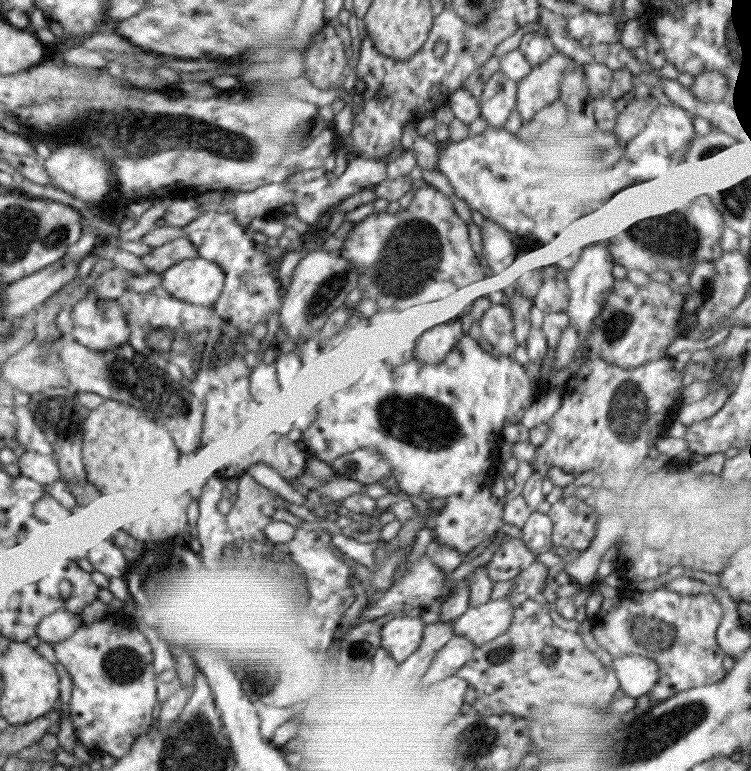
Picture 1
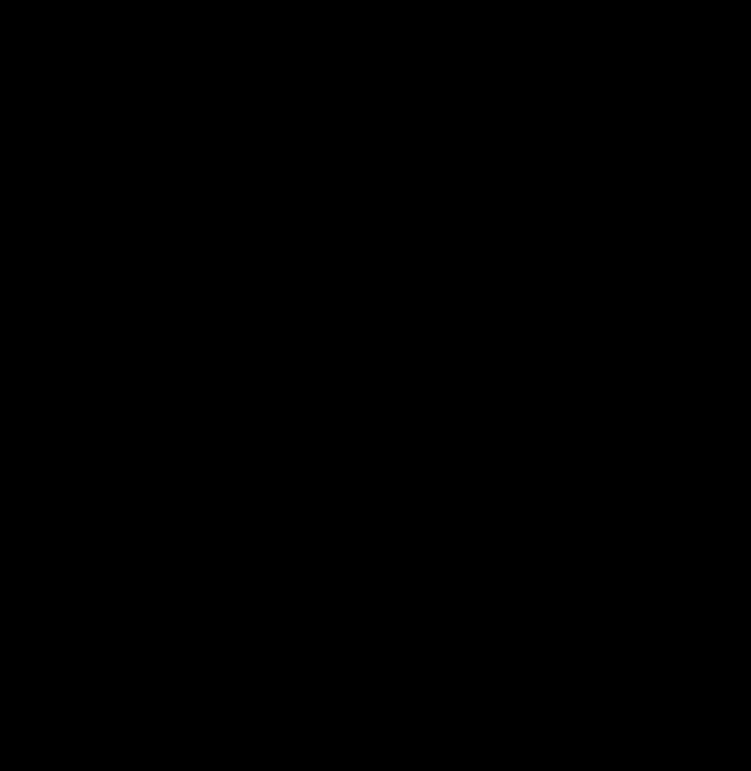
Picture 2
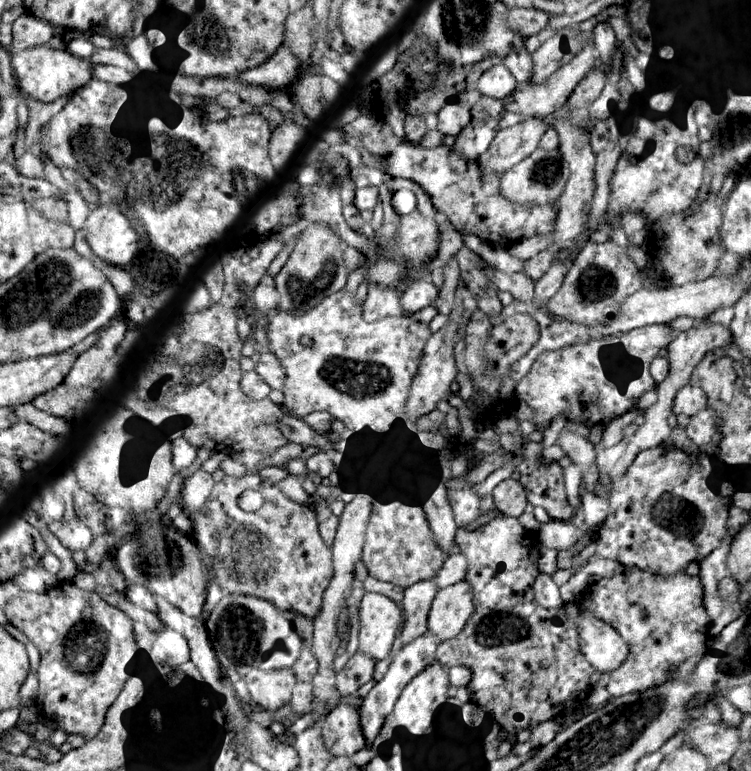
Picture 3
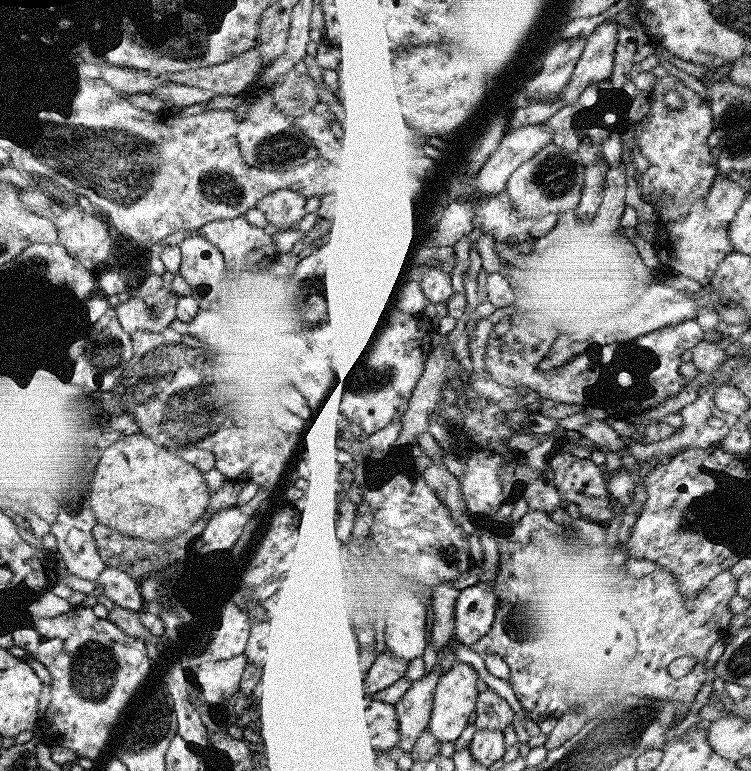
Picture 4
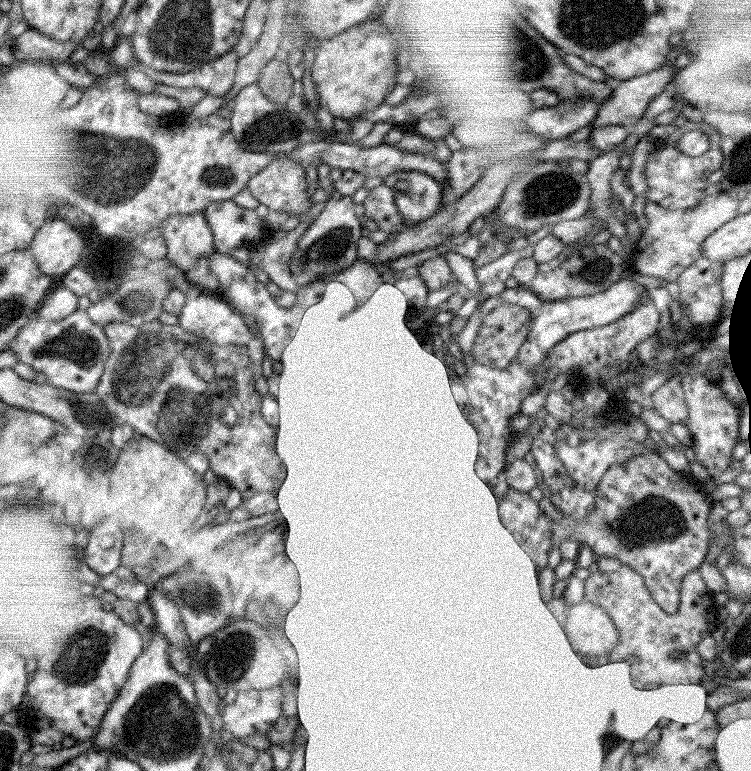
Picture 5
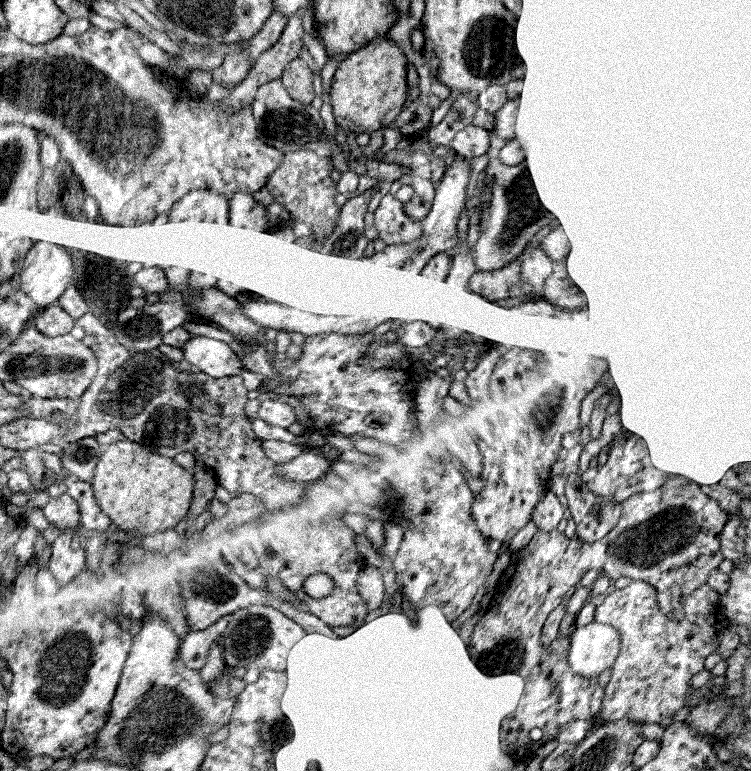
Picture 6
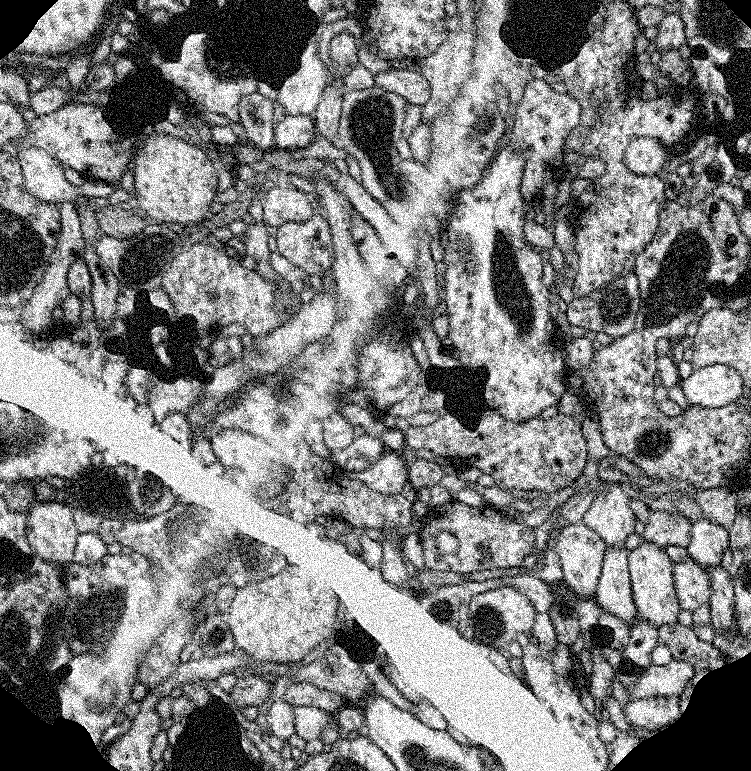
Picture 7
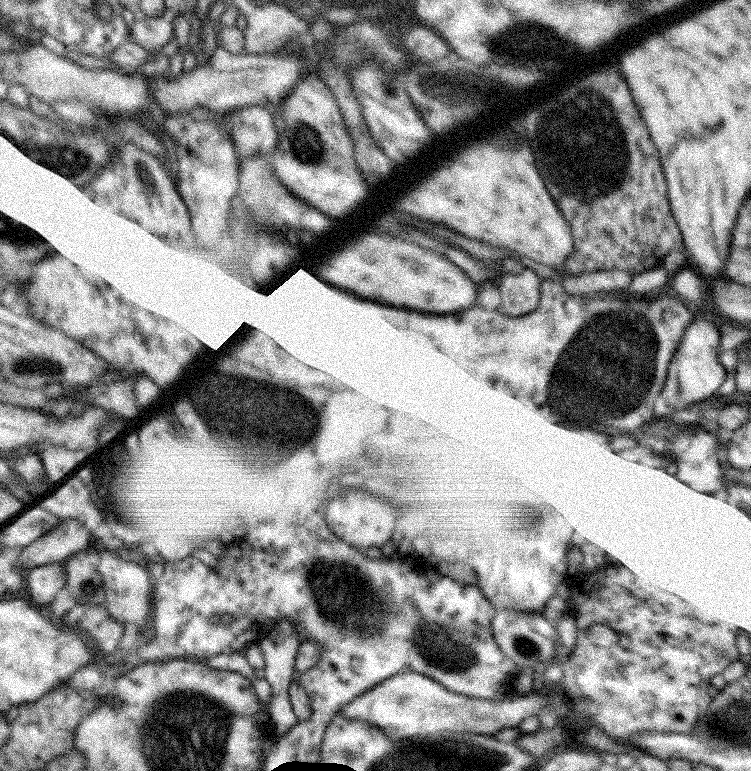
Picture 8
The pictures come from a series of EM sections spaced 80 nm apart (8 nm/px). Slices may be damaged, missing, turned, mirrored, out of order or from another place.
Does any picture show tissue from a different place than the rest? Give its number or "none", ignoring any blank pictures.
8

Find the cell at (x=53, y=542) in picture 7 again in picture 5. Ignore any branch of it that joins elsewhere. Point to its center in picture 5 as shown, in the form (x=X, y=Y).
(x=59, y=248)

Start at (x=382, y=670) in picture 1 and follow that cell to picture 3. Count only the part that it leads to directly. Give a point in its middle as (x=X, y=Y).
(x=359, y=670)

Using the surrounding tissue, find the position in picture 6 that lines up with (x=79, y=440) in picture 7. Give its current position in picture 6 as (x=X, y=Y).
(x=149, y=193)

